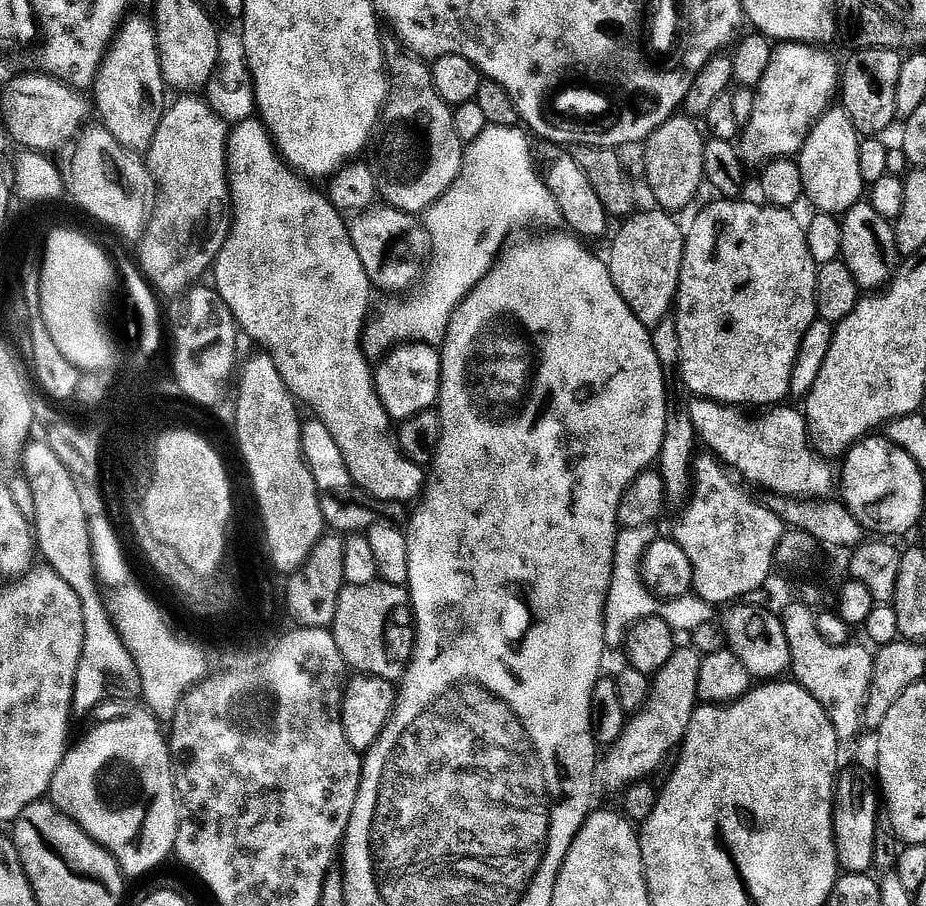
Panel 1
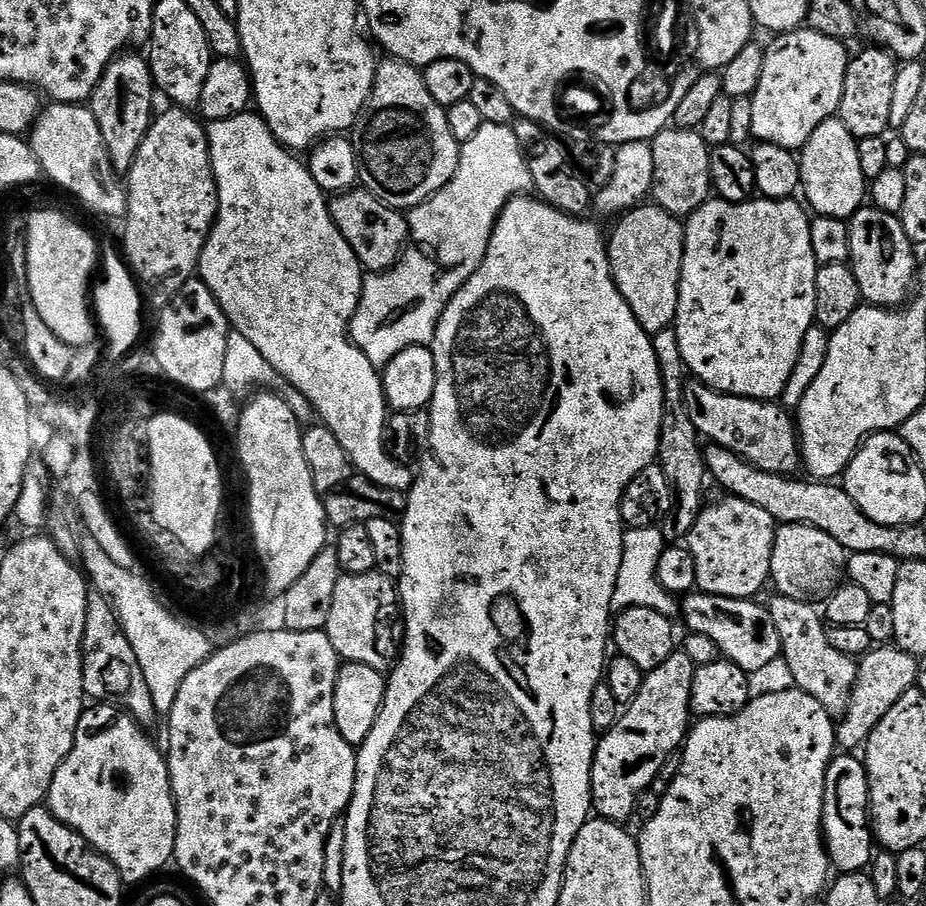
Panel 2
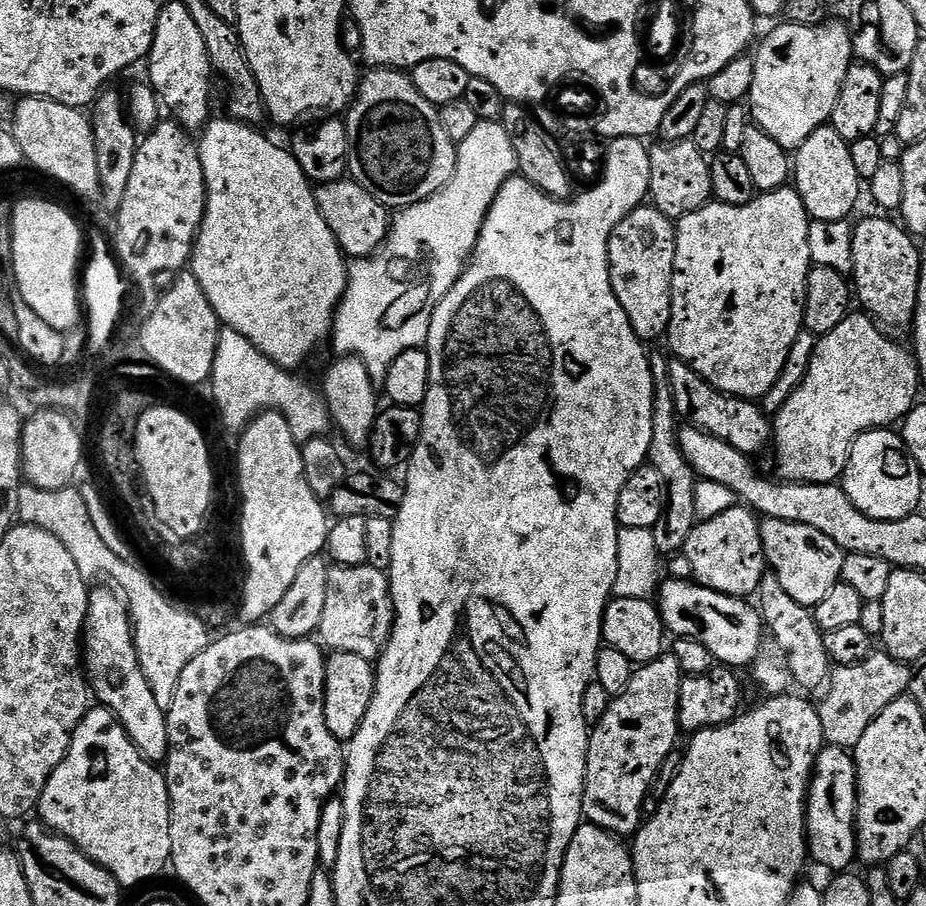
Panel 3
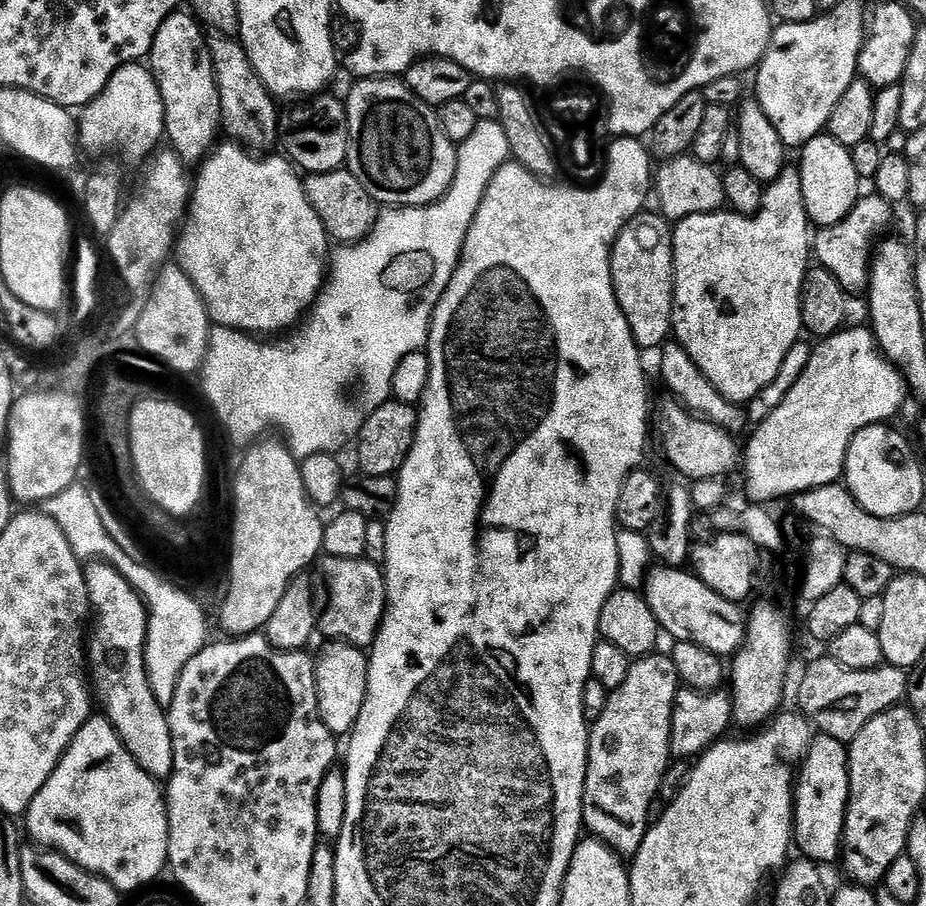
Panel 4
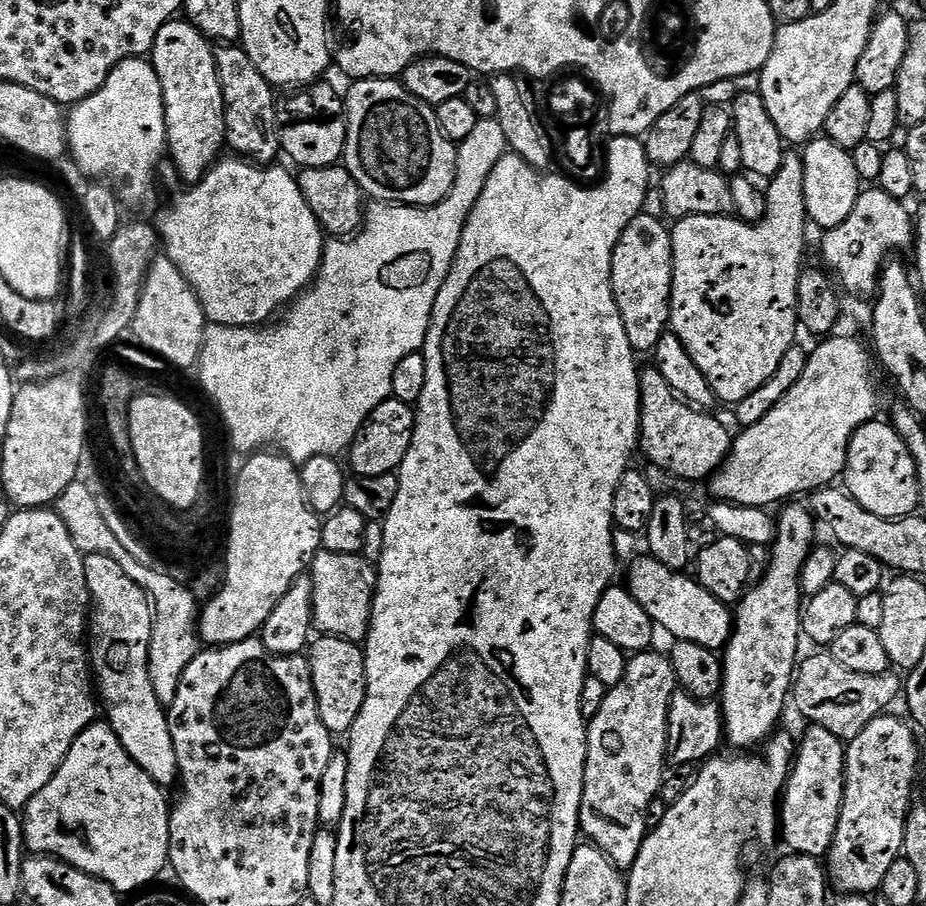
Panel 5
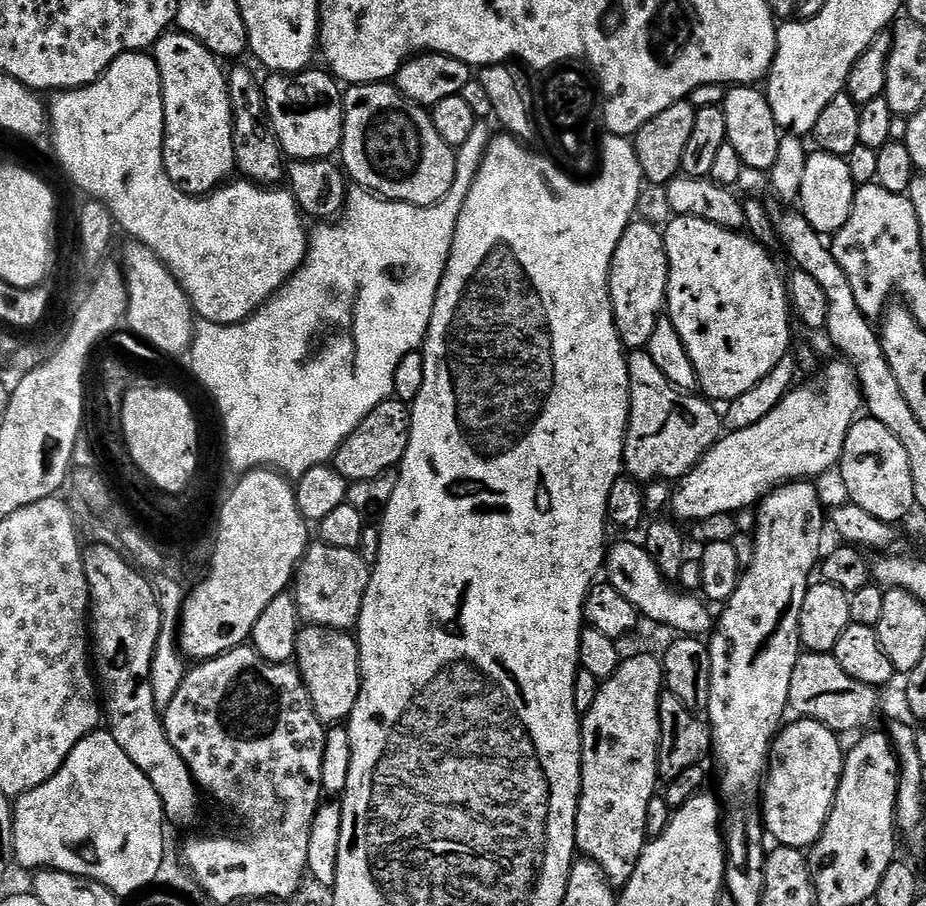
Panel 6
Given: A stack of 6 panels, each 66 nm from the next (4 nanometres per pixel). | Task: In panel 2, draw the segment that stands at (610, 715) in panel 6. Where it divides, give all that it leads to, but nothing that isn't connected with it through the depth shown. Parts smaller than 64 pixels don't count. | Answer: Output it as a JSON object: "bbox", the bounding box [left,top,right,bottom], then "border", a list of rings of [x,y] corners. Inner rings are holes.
{"bbox":[592,650,697,825],"border":[[[682,650],[674,651],[658,670],[647,673],[642,690],[632,699],[631,704],[621,711],[620,719],[608,732],[599,737],[596,753],[592,759],[592,806],[601,820],[612,820],[615,824],[627,825],[632,815],[637,815],[640,795],[649,791],[654,778],[662,770],[666,758],[685,743],[690,731],[692,711],[692,683],[697,665]]]}

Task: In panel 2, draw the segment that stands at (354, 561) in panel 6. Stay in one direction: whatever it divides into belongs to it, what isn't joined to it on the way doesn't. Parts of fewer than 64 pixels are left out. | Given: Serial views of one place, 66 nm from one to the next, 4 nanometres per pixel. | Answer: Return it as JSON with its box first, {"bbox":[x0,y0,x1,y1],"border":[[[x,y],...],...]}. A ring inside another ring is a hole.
{"bbox":[326,571,402,673],"border":[[[378,571],[366,574],[341,575],[338,586],[334,586],[334,603],[330,605],[330,618],[326,629],[334,650],[344,662],[362,662],[362,666],[374,666],[374,670],[387,673],[395,665],[402,647],[398,629],[402,624],[402,609],[395,579]]]}

